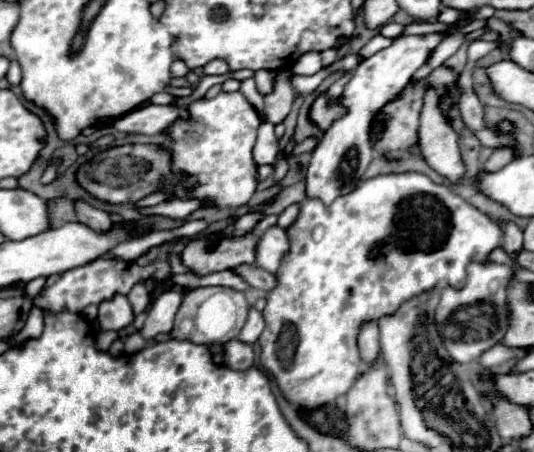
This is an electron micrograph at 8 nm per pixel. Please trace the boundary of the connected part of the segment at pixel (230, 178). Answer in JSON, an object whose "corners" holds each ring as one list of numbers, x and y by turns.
{"corners":[[220,92,206,100,194,100,188,110,188,120,174,120,164,132,170,136,172,172,184,178,162,188,170,198,198,198,204,206,236,208,246,204,258,186,258,164,252,158,256,130,262,124,256,108,240,92]]}

